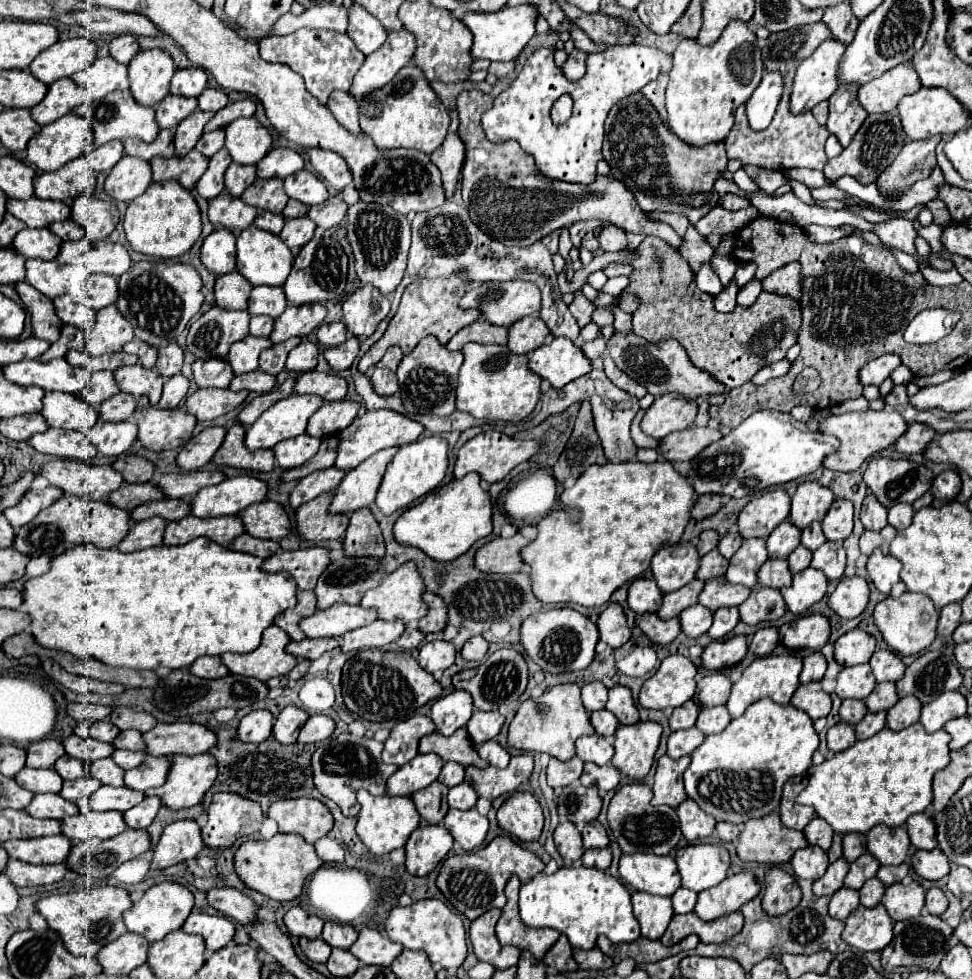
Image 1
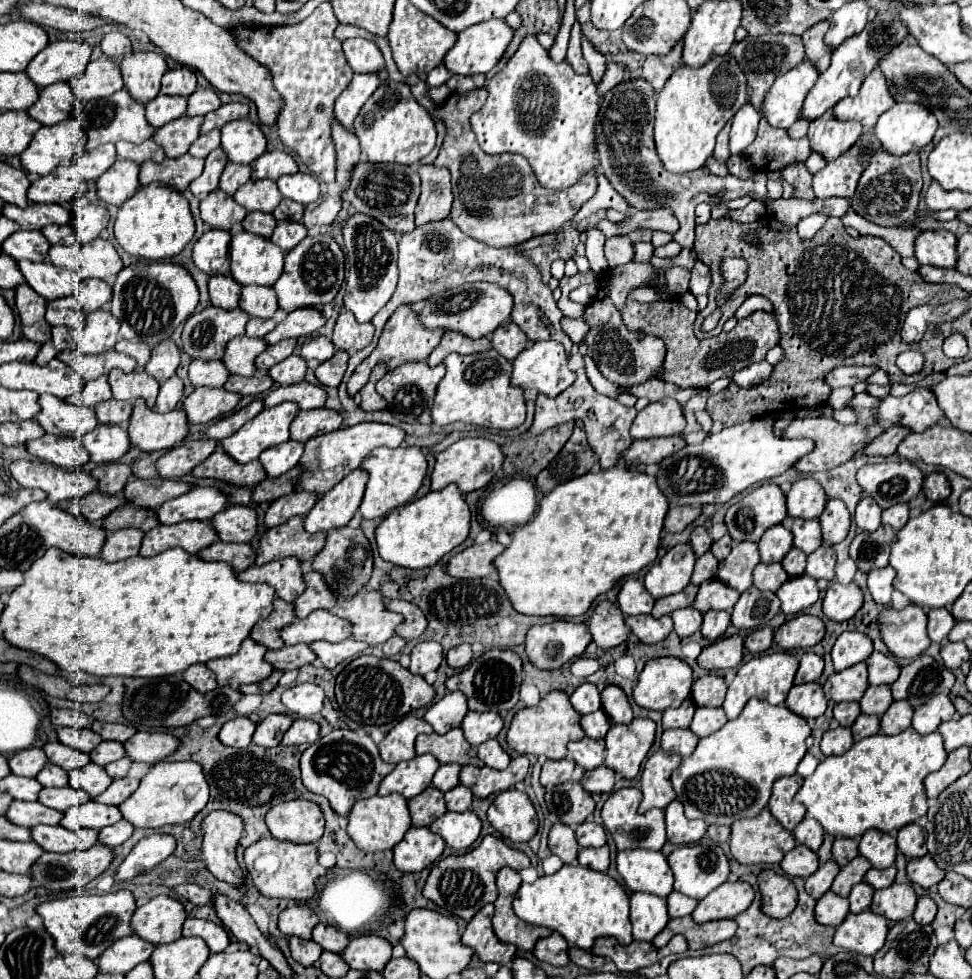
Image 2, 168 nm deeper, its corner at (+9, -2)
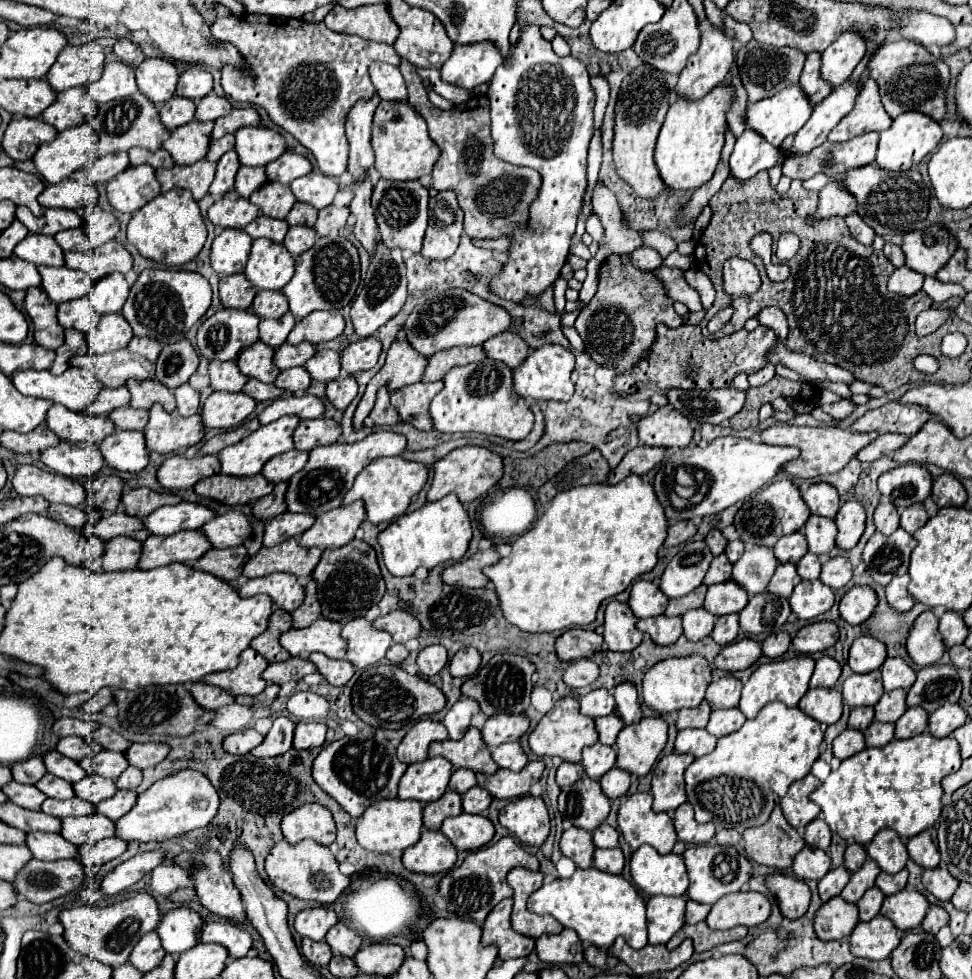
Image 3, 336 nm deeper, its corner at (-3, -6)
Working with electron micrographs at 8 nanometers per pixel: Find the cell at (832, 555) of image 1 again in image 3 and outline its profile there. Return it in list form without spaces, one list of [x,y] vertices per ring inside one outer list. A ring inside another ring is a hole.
[[[828,558],[822,564],[820,580],[826,586],[834,588],[834,590],[848,586],[852,582],[852,564],[850,564],[850,560],[846,560],[846,558]]]

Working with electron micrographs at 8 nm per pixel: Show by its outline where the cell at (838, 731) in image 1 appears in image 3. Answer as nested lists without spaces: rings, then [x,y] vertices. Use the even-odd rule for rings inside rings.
[[[844,730],[832,742],[832,752],[838,760],[846,760],[864,750],[864,734],[860,730]]]

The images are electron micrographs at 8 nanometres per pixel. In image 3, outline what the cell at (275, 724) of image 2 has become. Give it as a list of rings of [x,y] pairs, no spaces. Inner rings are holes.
[[[276,718],[270,732],[266,734],[264,742],[252,750],[256,758],[272,758],[288,752],[292,748],[292,734],[294,734],[294,722],[290,718]]]

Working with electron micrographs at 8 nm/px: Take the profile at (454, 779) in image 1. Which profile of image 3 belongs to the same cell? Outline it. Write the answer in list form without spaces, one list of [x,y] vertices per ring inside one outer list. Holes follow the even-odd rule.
[[[468,768],[454,770],[454,774],[450,778],[450,790],[462,794],[462,792],[470,790],[472,786],[476,786],[476,776],[474,776],[472,770],[468,770]]]

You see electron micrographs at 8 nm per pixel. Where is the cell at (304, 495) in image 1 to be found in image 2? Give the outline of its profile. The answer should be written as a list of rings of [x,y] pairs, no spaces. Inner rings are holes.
[[[292,492],[288,496],[282,496],[278,500],[274,500],[264,516],[264,524],[268,528],[284,524],[288,518],[300,514],[306,516],[310,512],[310,508],[316,504],[318,494],[314,492]]]

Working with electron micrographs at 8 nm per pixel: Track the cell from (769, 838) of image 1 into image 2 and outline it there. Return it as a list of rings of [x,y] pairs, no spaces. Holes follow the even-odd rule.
[[[768,808],[756,818],[732,824],[730,852],[740,864],[776,864],[794,846],[792,832],[784,830]]]

